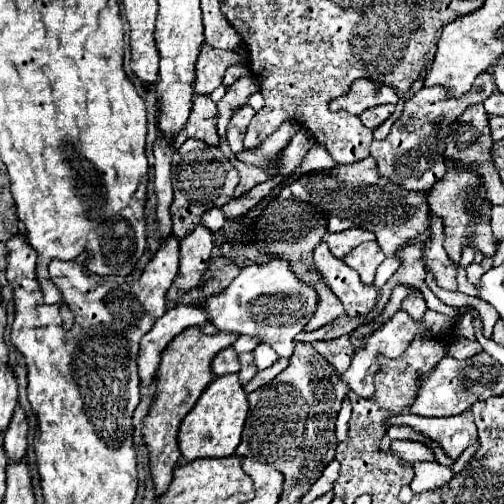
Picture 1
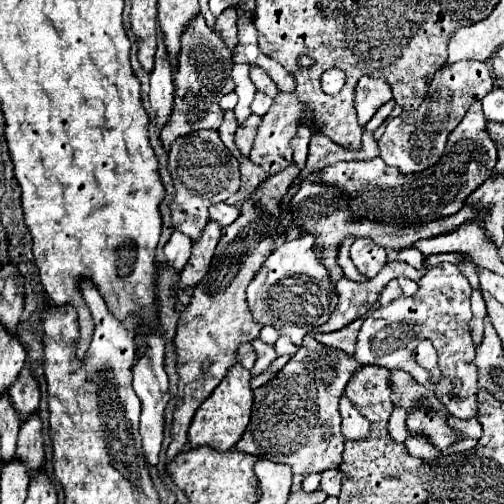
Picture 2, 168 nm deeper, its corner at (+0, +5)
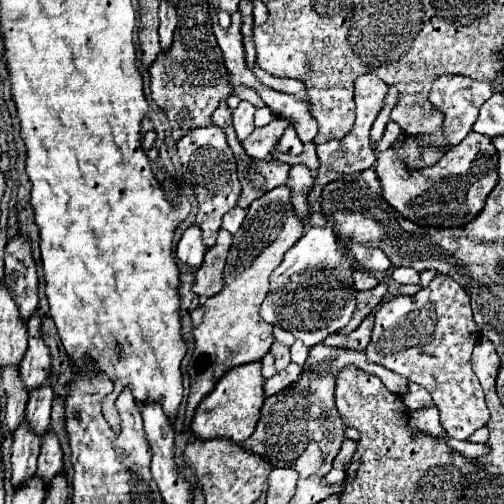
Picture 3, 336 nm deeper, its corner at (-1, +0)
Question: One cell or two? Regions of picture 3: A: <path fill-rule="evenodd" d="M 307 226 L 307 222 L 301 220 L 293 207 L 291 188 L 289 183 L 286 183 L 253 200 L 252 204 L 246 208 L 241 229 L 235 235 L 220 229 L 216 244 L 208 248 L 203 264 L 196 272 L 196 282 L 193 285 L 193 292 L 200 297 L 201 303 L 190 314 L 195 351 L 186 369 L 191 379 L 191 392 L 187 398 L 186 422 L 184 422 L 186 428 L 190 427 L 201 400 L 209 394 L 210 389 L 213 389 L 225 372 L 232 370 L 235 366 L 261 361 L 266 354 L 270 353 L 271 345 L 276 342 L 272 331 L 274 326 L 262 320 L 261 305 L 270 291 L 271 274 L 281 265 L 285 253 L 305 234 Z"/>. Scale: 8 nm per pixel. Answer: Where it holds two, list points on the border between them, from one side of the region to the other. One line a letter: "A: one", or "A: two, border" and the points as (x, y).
A: two, border (232, 235), (231, 245), (224, 265), (223, 285), (214, 295), (201, 300)

